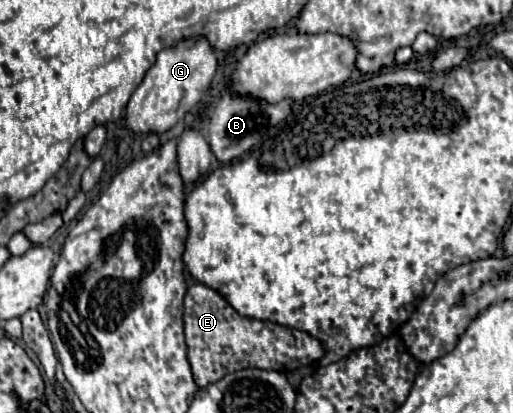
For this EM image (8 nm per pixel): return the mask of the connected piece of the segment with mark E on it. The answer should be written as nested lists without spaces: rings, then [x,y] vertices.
[[[194,283],[186,291],[184,327],[186,327],[188,361],[192,365],[192,373],[198,387],[216,383],[228,371],[234,373],[244,367],[286,371],[286,369],[298,369],[298,365],[310,365],[322,357],[320,343],[308,333],[282,327],[272,321],[242,317],[218,291],[202,283]]]

